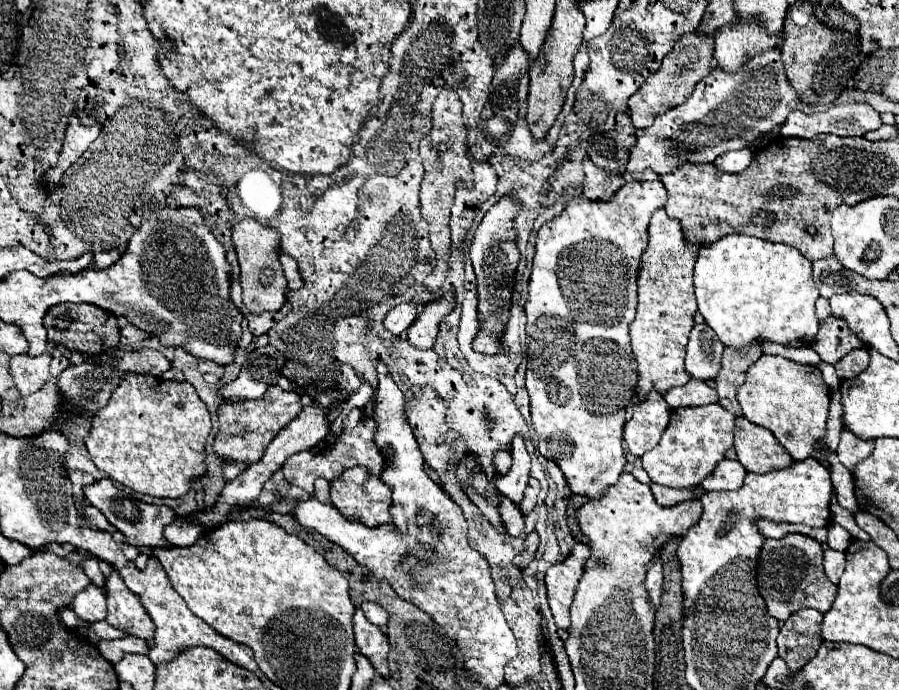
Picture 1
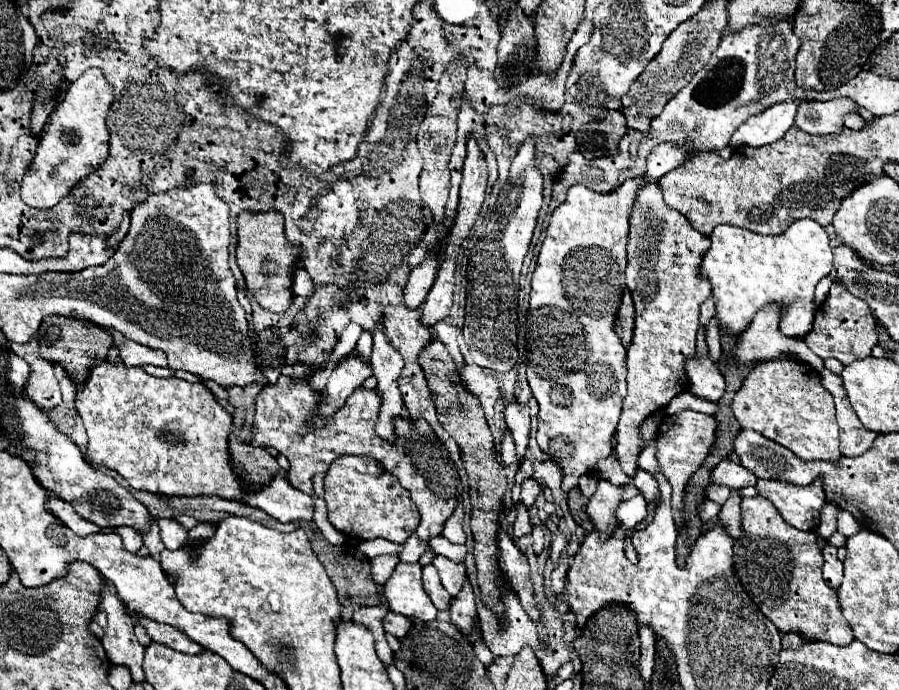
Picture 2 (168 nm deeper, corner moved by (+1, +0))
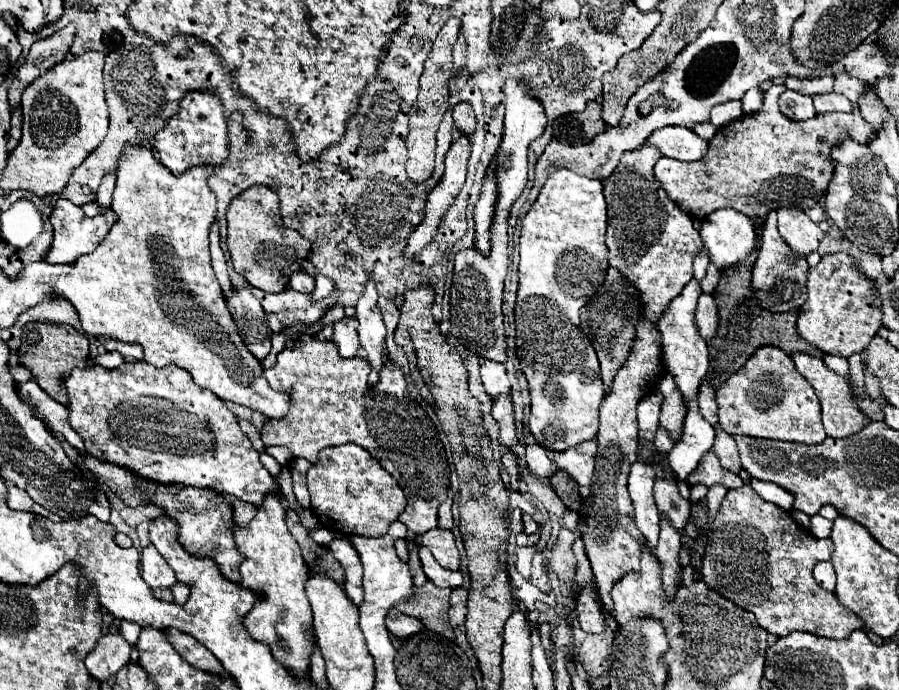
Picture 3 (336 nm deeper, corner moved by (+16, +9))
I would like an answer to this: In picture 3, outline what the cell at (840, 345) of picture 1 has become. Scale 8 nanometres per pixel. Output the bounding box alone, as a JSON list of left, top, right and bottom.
[798,253,882,357]

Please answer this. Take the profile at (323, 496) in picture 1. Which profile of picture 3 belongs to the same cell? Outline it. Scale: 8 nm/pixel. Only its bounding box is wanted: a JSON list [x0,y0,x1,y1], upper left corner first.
[290,459,310,509]

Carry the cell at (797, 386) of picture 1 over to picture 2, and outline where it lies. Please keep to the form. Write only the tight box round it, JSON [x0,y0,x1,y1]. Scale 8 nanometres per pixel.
[731,358,841,462]

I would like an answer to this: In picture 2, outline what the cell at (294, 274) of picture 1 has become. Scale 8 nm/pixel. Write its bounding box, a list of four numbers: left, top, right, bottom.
[293,268,315,298]

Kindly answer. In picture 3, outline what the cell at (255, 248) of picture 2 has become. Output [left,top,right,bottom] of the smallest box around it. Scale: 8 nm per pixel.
[226,185,310,293]

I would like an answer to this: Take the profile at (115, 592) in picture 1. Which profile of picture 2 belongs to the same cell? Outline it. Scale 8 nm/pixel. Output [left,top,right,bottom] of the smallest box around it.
[139,618,203,654]

